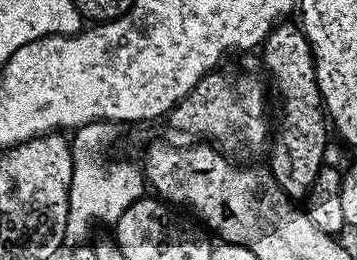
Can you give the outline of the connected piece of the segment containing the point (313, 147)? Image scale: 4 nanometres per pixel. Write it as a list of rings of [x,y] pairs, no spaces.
[[[280,23],[272,29],[271,34],[263,41],[261,46],[261,54],[263,53],[263,65],[267,68],[267,73],[271,76],[270,88],[273,90],[275,88],[275,93],[279,96],[279,138],[274,141],[270,146],[271,149],[271,162],[269,162],[269,168],[273,179],[281,187],[281,191],[285,191],[285,195],[291,198],[292,201],[299,203],[306,198],[307,192],[313,187],[313,179],[317,179],[319,172],[324,169],[325,161],[323,161],[323,156],[327,153],[327,129],[329,133],[329,118],[325,112],[325,106],[323,104],[323,97],[319,93],[319,81],[315,77],[315,56],[311,54],[311,44],[307,41],[307,37],[303,34],[302,28],[298,24],[287,25],[291,23]]]

